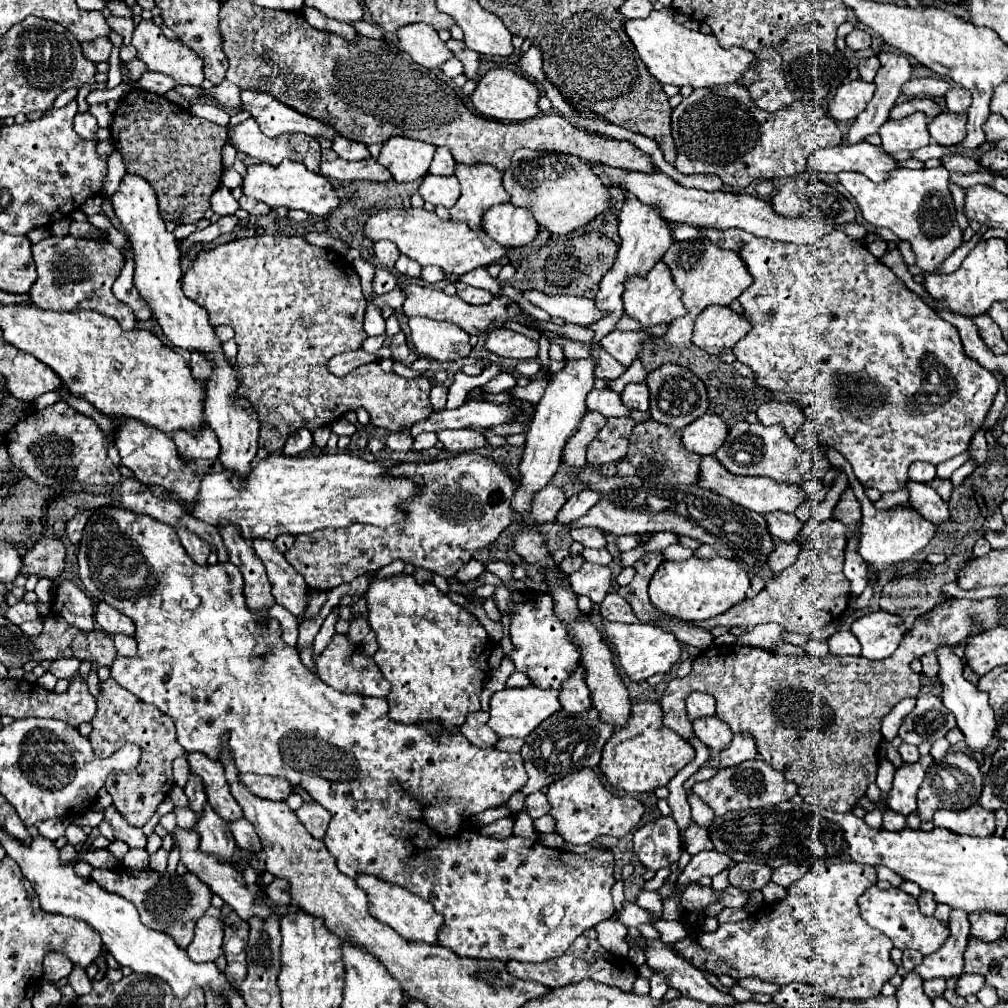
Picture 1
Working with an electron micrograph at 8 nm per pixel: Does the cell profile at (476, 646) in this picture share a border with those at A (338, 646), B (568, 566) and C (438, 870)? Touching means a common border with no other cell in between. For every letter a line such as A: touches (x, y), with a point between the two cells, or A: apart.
A: touches (383, 676)
B: apart
C: touches (394, 720)

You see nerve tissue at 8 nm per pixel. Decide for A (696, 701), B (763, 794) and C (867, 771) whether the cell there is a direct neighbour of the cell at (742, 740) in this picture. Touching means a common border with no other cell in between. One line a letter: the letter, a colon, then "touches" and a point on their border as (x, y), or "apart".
A: apart
B: touches (737, 764)
C: touches (752, 737)

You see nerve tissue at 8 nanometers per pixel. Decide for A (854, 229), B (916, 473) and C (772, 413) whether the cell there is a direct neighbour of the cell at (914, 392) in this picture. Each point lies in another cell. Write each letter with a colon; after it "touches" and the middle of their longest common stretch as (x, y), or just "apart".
A: touches (850, 237)
B: touches (914, 462)
C: touches (797, 405)

